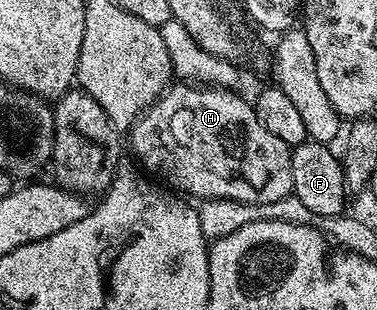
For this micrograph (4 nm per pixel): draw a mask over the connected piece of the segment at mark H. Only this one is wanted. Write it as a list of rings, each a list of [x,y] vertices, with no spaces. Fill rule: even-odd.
[[[197,83],[171,84],[134,122],[128,136],[137,164],[151,178],[187,198],[198,197],[202,201],[218,198],[221,201],[260,205],[274,203],[293,194],[291,146],[286,145],[284,139],[271,135],[264,123],[256,119],[253,104],[245,101],[233,88],[203,87]]]

